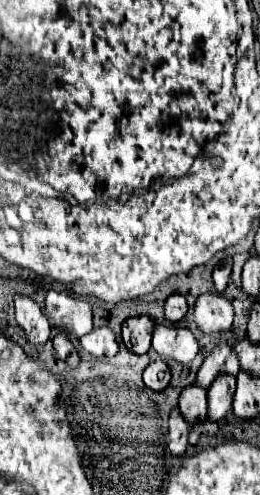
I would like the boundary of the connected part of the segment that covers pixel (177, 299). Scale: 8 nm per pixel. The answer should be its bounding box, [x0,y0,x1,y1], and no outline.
[164,294,188,322]

